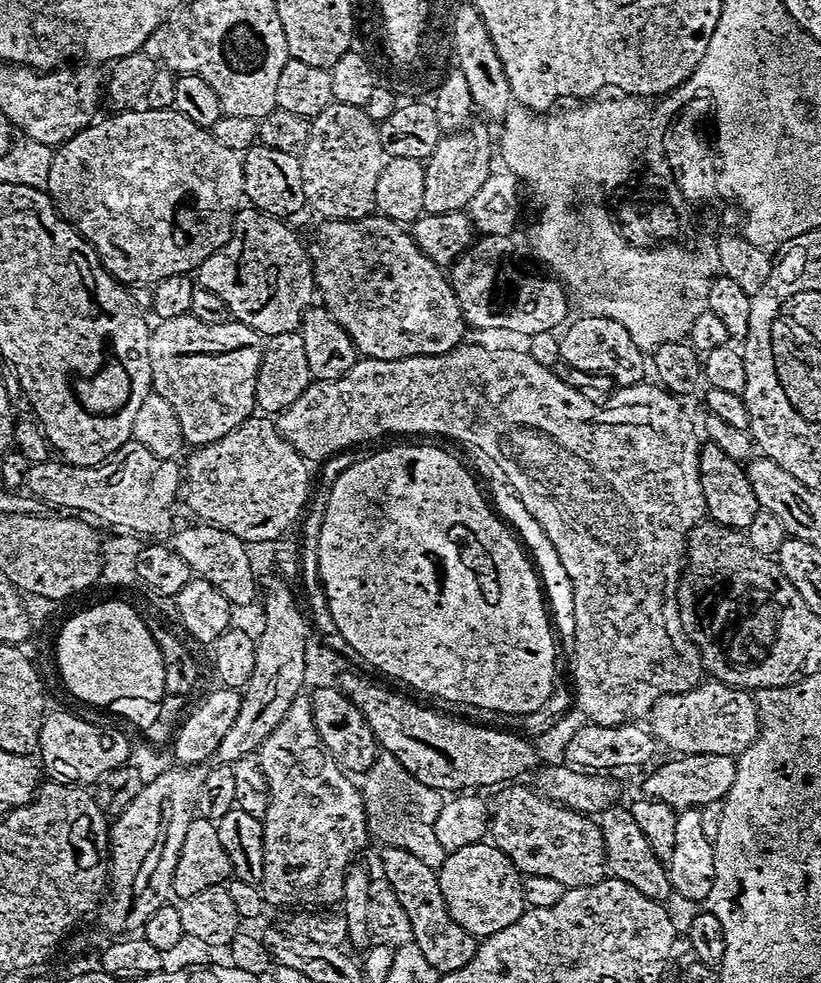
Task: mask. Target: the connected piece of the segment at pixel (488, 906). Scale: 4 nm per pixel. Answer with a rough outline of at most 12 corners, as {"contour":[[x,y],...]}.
{"contour":[[495,843],[449,851],[444,905],[493,925],[526,911],[520,869]]}

